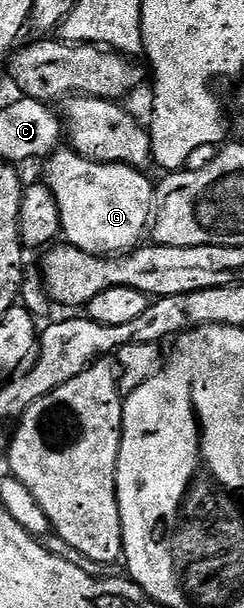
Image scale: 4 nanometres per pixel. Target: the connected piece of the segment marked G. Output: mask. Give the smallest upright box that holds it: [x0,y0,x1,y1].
[44,149,155,257]

